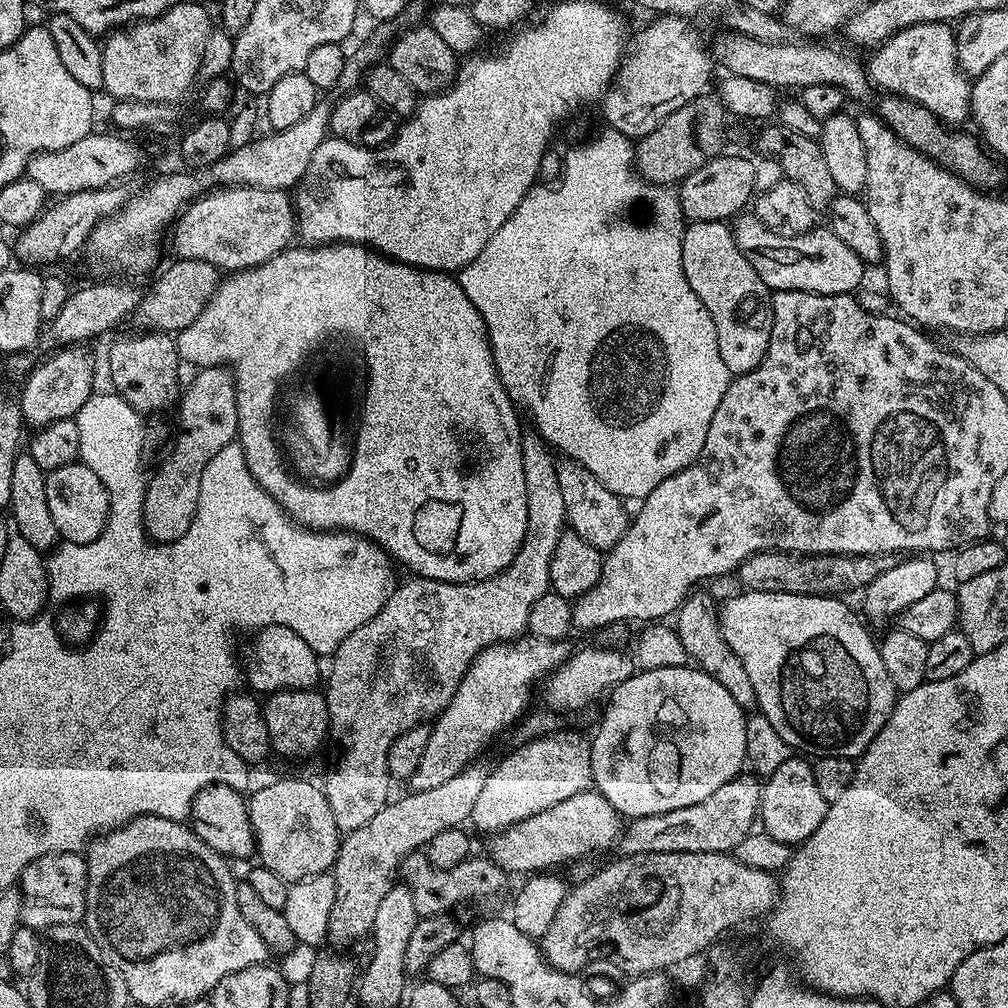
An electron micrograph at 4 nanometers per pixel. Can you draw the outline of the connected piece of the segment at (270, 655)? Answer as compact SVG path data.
M266 626L259 629L251 637L252 645L248 648L248 657L242 660L242 676L247 687L253 693L271 694L282 690L315 689L321 683L322 668L320 672L321 657L316 655L306 642L294 630L286 626Z

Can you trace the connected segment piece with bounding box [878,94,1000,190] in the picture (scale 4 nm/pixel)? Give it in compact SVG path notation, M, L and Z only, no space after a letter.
M884 94L879 98L881 100L878 115L899 140L906 141L914 150L918 150L923 156L928 156L935 164L942 165L955 176L960 176L972 187L981 190L995 189L992 187L1000 180L1000 172L996 169L997 161L989 155L985 145L975 135L972 137L960 132L964 130L949 130L933 112L920 104L915 104L912 100L891 94Z

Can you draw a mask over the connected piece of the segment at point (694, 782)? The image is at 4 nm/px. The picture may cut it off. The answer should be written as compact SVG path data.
M695 666L655 668L645 672L636 672L630 678L626 678L626 682L617 684L615 688L611 689L607 700L608 705L605 706L604 717L601 718L600 725L596 728L596 736L591 737L590 766L595 791L600 792L602 798L606 798L606 802L610 802L610 806L614 806L614 810L619 812L621 817L657 816L666 814L670 810L682 810L682 806L694 806L694 802L706 802L706 798L710 798L710 794L714 794L714 790L718 790L718 786L726 786L726 782L730 782L730 778L741 775L746 764L745 756L747 754L746 712L745 709L738 706L738 702L734 702L734 698L730 698L730 693L724 687L718 686L718 682L714 682L714 678L710 678L710 674L700 671Z

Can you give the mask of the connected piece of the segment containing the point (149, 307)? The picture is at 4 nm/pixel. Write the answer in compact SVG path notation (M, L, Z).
M173 259L173 264L149 286L141 295L136 311L130 317L133 329L145 332L167 332L175 334L186 330L190 322L202 314L206 302L216 293L216 286L220 283L221 273L210 262L201 260Z

